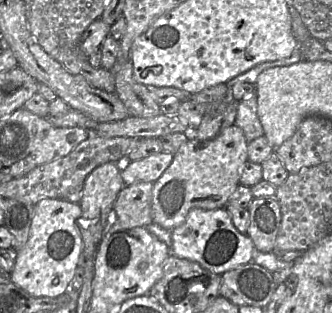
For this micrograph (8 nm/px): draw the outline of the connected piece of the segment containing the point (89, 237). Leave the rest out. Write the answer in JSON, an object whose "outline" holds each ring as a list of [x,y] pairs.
{"outline":[[[114,162],[99,165],[87,175],[79,202],[82,213],[77,220],[83,239],[82,261],[86,257],[95,256],[99,243],[106,233],[106,226],[114,218],[113,206],[119,192],[124,186],[121,170]]]}

